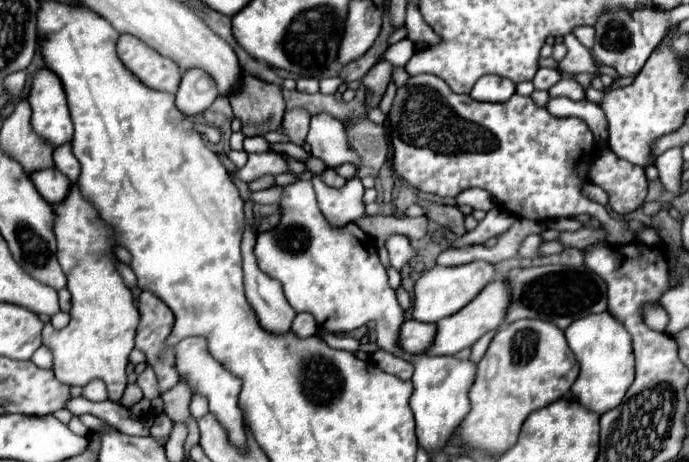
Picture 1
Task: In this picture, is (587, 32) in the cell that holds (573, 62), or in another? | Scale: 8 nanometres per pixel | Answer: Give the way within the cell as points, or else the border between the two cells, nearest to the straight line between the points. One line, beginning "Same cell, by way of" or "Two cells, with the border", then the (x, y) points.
Two cells, with the border (573, 33), (577, 37), (577, 40), (579, 40), (579, 42), (581, 42), (581, 44), (583, 44), (583, 46), (587, 48), (587, 50), (591, 51)

